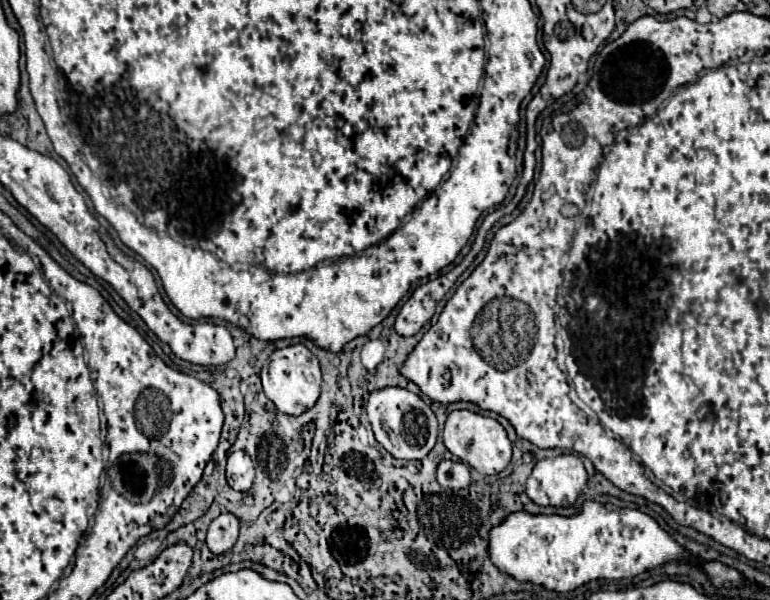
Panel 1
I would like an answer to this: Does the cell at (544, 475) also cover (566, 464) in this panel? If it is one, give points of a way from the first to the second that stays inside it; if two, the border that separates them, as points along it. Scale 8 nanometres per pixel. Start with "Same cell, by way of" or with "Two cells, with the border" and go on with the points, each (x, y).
Same cell, by way of (555, 467)

